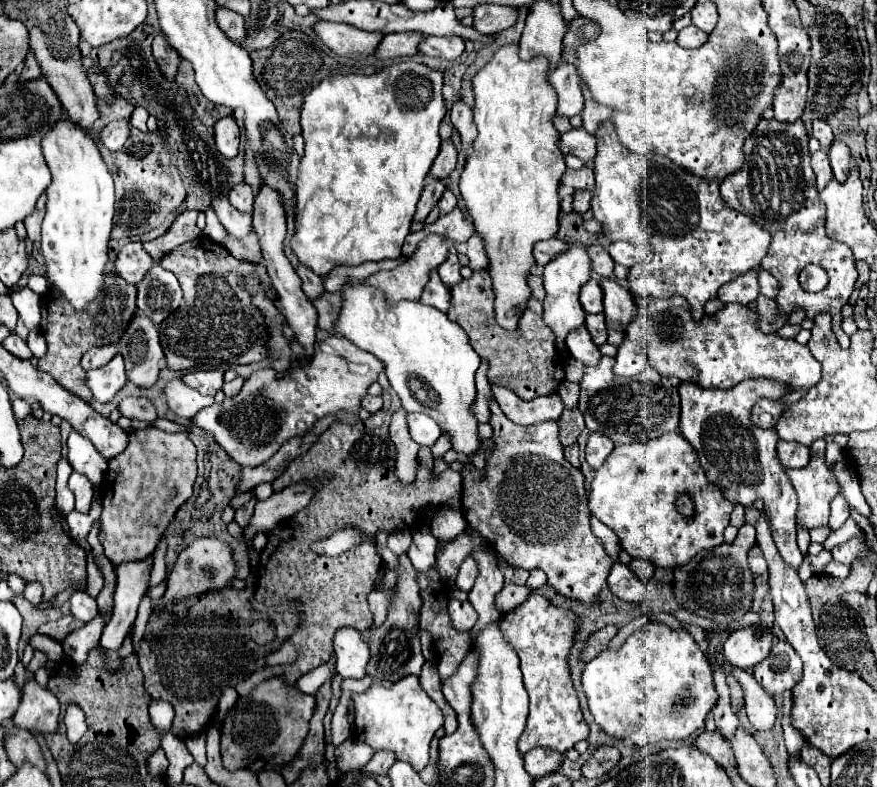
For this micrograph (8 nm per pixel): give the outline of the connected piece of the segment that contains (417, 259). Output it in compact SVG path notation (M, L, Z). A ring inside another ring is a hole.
M429 233L429 235L419 243L419 247L415 249L415 253L413 253L411 257L407 257L399 267L395 267L393 271L373 273L373 275L369 275L369 277L365 279L365 283L383 289L391 301L399 301L399 299L417 301L417 299L421 297L421 293L423 293L423 287L425 287L427 281L429 281L429 273L431 273L437 265L441 265L441 263L447 259L449 243L451 243L451 241L449 241L447 237Z

